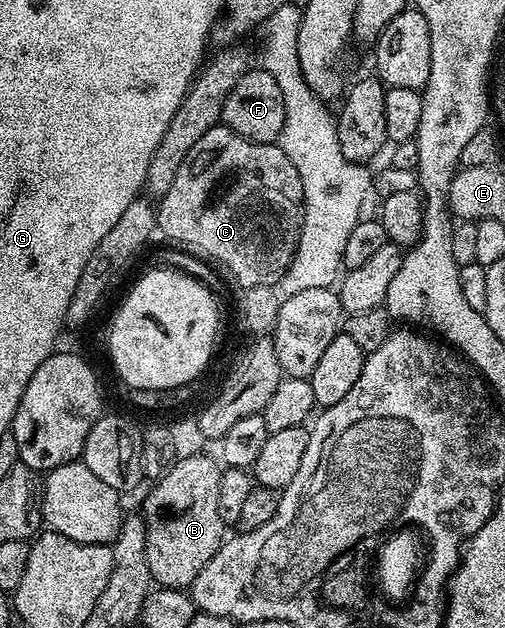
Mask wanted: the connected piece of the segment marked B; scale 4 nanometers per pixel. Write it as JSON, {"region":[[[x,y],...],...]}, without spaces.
{"region":[[[188,455],[177,458],[176,462],[155,480],[156,483],[148,491],[148,496],[144,499],[144,511],[142,510],[142,518],[144,520],[144,528],[146,529],[146,561],[150,561],[150,573],[152,574],[153,584],[162,587],[174,587],[177,589],[191,588],[194,577],[198,577],[198,573],[202,573],[202,569],[206,565],[206,561],[210,561],[210,557],[214,557],[214,553],[220,551],[220,545],[226,538],[226,525],[220,516],[218,509],[218,485],[220,484],[221,464],[215,458],[212,459],[208,455]]]}

